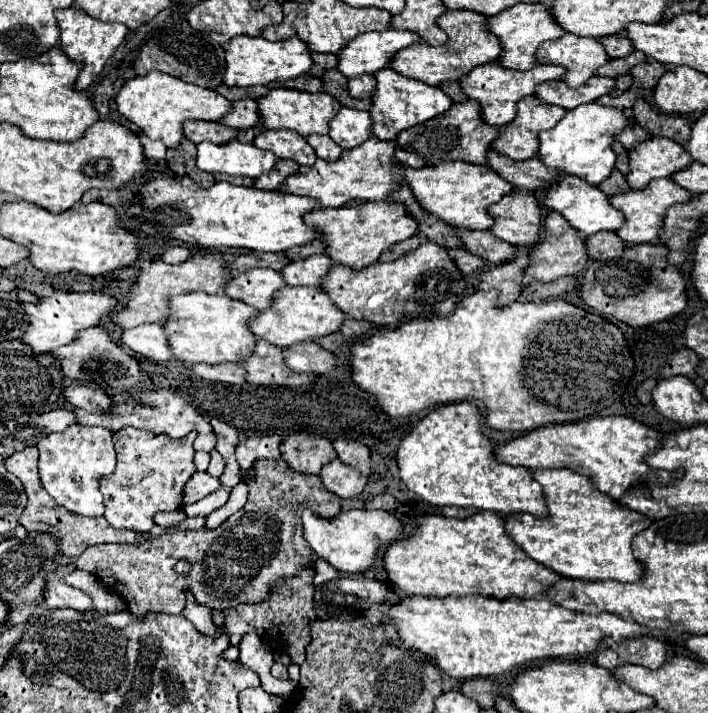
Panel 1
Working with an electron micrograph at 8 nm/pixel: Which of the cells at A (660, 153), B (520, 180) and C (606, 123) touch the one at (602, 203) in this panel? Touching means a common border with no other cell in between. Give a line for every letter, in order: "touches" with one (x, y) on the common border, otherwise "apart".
A: apart
B: touches (552, 182)
C: touches (580, 177)

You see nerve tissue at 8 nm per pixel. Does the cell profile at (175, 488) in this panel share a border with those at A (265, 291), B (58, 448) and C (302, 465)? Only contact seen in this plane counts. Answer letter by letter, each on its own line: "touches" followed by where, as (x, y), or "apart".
A: apart
B: touches (108, 475)
C: apart

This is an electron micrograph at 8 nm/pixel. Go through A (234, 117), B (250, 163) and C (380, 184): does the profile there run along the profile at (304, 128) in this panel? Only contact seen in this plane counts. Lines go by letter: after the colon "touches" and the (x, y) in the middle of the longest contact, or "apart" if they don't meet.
A: touches (258, 114)
B: apart
C: apart

